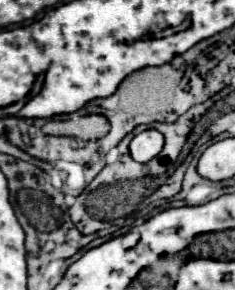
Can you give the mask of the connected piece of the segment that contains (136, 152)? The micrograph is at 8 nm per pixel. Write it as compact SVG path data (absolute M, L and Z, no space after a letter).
M146 129L138 133L130 143L130 153L138 163L148 163L164 147L164 135L156 129Z

